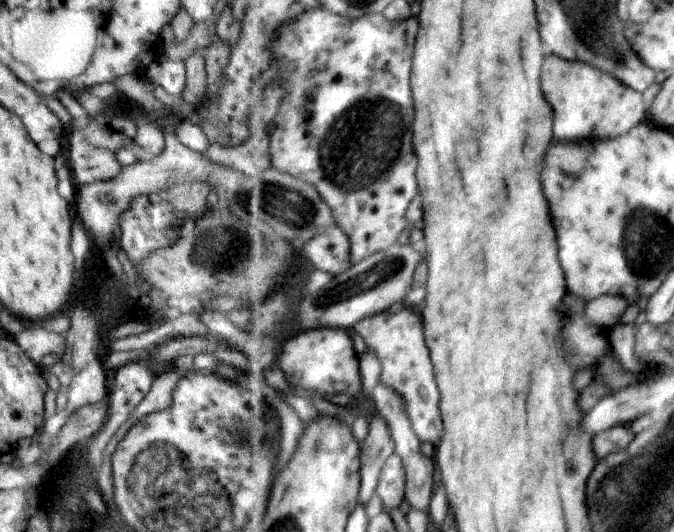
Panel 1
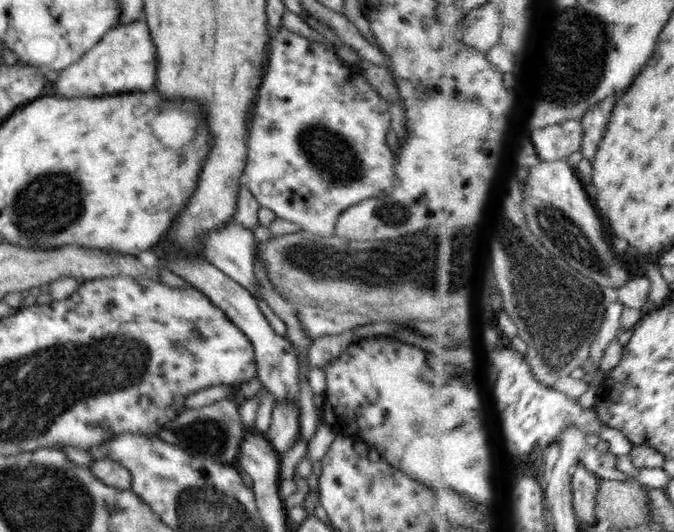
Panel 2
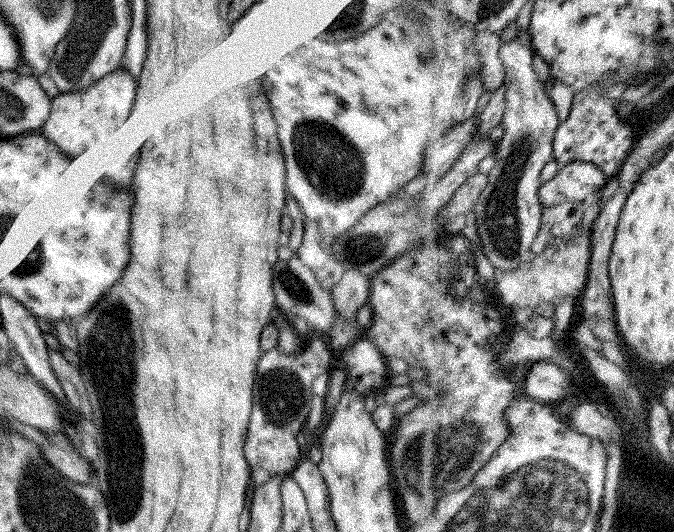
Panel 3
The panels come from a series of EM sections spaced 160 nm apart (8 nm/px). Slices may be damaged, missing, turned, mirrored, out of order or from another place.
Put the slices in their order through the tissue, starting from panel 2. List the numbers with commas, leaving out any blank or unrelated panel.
2, 1, 3

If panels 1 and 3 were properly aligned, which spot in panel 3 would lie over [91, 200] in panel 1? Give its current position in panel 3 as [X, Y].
[596, 209]

